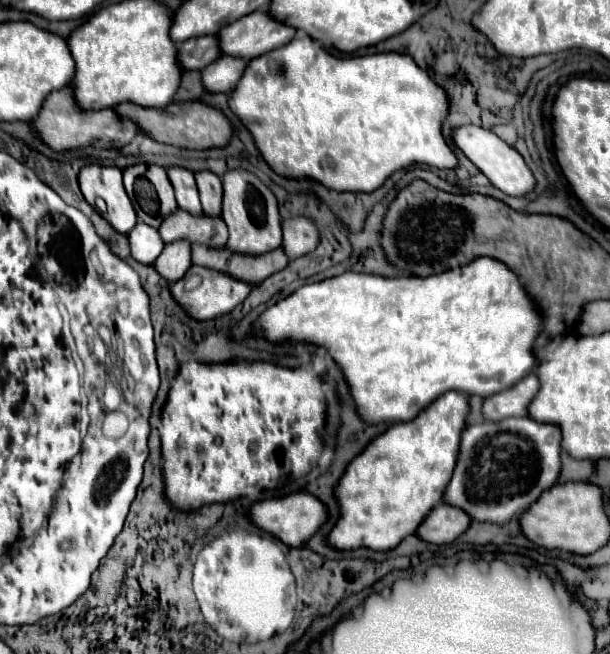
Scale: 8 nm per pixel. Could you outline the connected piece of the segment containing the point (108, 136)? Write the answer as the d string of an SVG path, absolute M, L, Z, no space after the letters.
M63 87L61 91L53 91L51 95L47 95L39 115L31 121L31 127L35 129L37 137L57 153L73 151L83 145L93 145L99 149L121 149L123 145L127 145L131 141L131 137L135 137L139 133L135 123L131 123L129 119L119 119L113 109L81 111L75 105L69 87Z

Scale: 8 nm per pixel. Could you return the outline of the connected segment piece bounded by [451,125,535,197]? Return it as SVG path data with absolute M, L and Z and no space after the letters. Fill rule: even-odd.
M461 125L461 127L455 127L451 131L451 137L453 137L453 143L457 145L459 151L463 151L463 155L489 179L489 183L493 187L497 187L499 191L511 195L511 197L519 197L519 195L525 195L527 191L533 189L535 185L535 179L529 171L529 167L525 165L523 157L513 149L509 147L505 141L501 141L495 133L491 133L489 129L483 129L483 127L477 127L477 125Z

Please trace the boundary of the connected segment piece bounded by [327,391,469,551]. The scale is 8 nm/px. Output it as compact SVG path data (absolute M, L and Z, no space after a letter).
M449 391L425 407L415 419L407 423L393 423L385 433L377 435L347 467L339 483L333 487L333 495L339 505L339 519L327 535L327 543L337 551L351 549L373 549L389 551L397 547L407 535L413 535L427 513L443 503L443 491L451 479L451 471L459 453L459 435L465 427L465 417L469 411L467 395Z

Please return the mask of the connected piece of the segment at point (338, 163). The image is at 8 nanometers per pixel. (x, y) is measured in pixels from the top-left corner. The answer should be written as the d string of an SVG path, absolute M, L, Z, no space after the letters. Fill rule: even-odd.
M299 33L291 43L251 59L227 103L251 133L263 161L285 179L311 179L339 193L371 193L391 173L413 163L441 171L457 165L455 153L441 137L441 123L447 117L449 99L409 55L379 53L337 59L321 43Z

